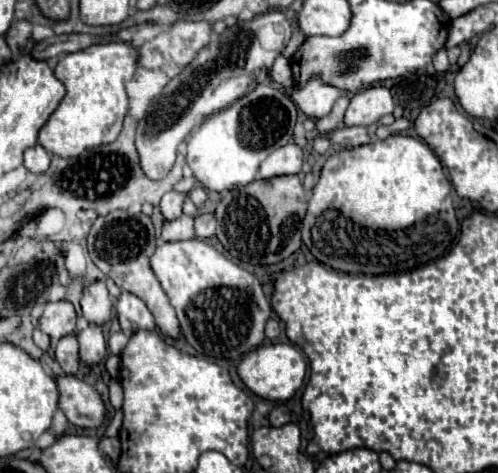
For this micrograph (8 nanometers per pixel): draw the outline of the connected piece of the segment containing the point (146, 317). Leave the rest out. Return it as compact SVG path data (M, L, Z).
M126 290L120 294L120 298L116 302L116 312L118 312L122 332L126 336L132 336L134 332L138 332L142 328L156 330L154 316L146 308L146 304L138 296L134 296L134 294L126 292Z

